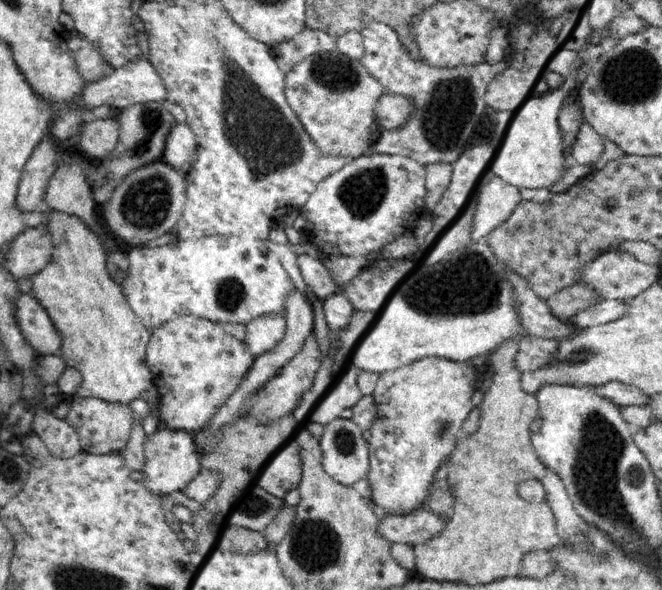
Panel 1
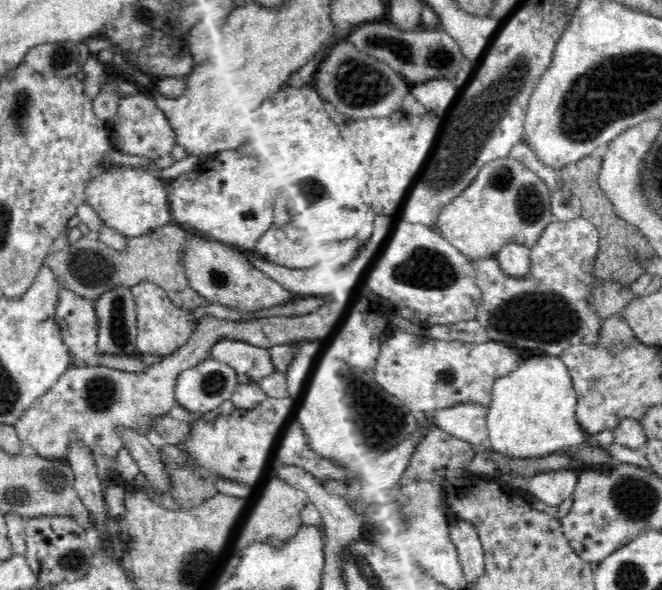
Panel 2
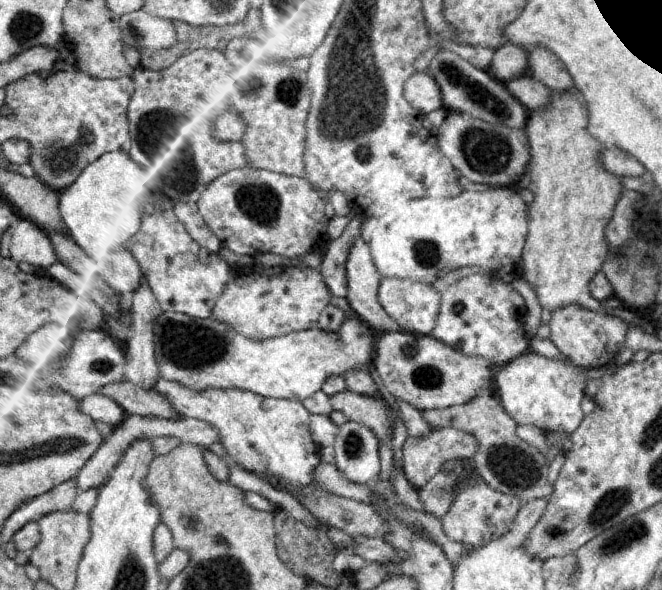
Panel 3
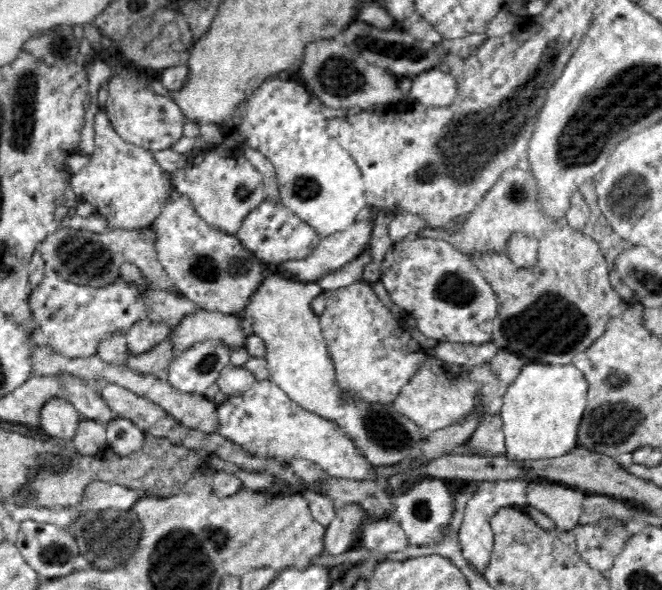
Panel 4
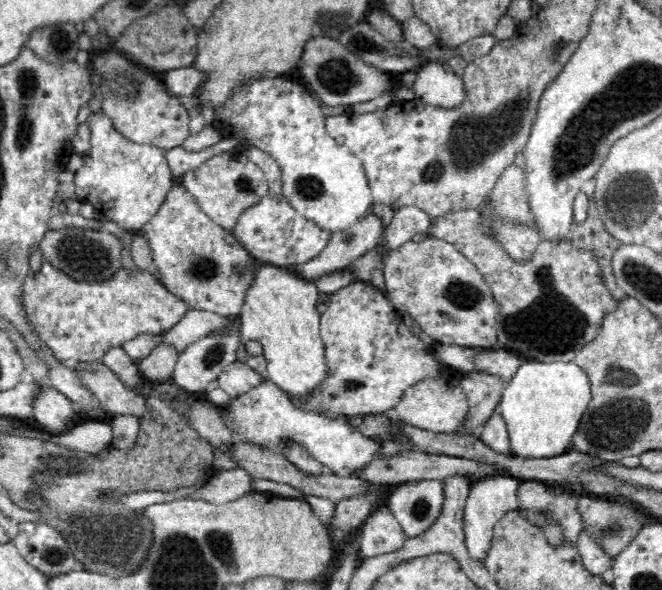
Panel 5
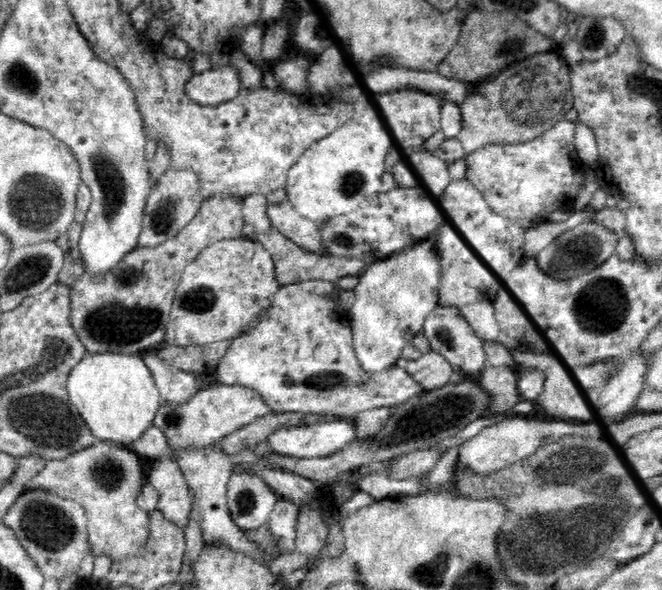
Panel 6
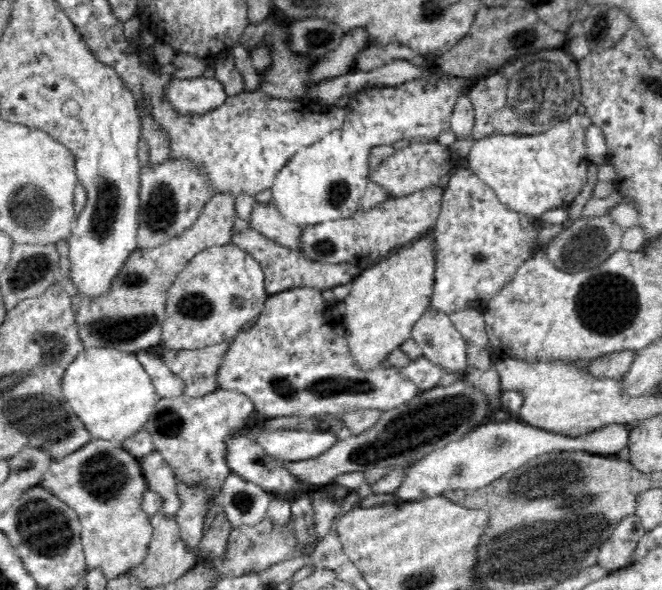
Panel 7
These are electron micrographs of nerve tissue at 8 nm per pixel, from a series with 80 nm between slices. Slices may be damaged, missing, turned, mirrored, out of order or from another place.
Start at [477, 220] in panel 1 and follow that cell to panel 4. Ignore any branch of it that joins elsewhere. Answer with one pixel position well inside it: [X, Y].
[489, 439]

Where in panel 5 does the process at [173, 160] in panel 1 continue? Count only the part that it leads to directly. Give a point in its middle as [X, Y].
[435, 85]

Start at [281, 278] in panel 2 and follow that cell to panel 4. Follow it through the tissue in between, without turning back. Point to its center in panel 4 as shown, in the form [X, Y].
[335, 251]

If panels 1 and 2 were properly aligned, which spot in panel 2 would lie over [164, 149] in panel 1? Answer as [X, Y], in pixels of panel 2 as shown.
[419, 84]

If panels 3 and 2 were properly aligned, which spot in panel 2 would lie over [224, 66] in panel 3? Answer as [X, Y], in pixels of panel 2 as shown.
[566, 226]

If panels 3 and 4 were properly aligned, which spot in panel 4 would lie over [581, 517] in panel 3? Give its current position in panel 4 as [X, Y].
[1, 238]

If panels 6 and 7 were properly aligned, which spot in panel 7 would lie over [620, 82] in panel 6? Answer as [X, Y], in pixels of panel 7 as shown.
[626, 78]

